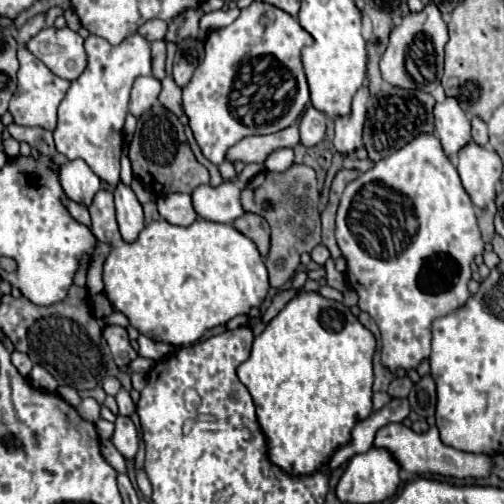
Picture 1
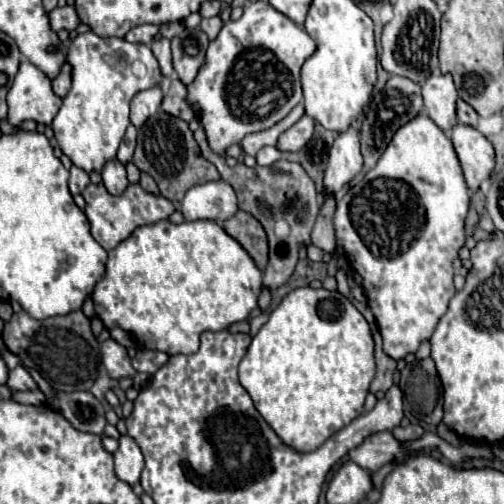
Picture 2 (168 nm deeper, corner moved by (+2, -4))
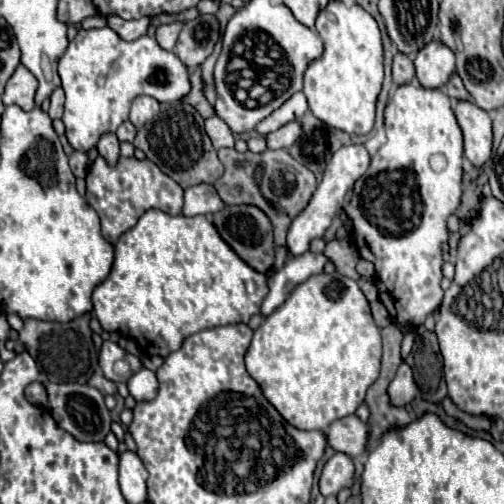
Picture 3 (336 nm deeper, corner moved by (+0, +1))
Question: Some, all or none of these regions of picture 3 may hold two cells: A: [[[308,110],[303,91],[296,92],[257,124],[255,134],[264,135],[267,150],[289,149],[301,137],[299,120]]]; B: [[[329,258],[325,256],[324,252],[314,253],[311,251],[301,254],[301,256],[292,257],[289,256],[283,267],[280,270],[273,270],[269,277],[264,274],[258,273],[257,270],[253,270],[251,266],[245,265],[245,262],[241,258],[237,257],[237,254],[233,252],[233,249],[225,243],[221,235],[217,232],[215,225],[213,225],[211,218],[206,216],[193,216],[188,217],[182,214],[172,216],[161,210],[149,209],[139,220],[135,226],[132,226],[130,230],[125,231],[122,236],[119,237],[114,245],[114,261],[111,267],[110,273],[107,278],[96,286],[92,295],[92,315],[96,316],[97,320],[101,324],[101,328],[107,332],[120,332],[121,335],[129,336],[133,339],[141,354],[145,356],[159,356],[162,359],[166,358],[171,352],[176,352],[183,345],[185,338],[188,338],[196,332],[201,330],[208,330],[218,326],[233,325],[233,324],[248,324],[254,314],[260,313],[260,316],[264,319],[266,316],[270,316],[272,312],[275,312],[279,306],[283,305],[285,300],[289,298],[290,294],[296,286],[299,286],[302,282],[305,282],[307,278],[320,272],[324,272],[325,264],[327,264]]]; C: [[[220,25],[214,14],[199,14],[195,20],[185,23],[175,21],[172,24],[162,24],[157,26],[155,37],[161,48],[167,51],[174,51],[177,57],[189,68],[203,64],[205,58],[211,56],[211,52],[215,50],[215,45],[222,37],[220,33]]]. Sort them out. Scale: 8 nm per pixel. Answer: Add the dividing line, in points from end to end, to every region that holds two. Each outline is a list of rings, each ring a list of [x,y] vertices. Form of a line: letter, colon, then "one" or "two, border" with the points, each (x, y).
A: two, border (298, 121), (288, 121), (264, 135)
B: two, border (267, 277), (267, 292), (261, 302), (260, 312)
C: two, border (183, 23), (178, 33), (174, 50)

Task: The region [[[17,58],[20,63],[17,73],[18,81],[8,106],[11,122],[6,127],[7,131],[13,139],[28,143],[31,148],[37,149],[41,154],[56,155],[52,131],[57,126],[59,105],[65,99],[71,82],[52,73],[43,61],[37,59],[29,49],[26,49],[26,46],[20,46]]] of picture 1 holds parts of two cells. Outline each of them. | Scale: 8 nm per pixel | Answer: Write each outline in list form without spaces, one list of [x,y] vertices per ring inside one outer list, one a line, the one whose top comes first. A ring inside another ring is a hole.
[[[20,46],[17,58],[20,63],[17,73],[18,81],[8,106],[11,121],[25,127],[43,127],[43,129],[53,131],[57,126],[59,105],[65,99],[71,82],[52,73],[43,61],[37,59],[29,49],[26,49],[26,46]]]
[[[13,121],[6,127],[13,139],[26,142],[31,148],[37,149],[41,154],[56,155],[56,148],[52,131],[43,127],[25,127]]]

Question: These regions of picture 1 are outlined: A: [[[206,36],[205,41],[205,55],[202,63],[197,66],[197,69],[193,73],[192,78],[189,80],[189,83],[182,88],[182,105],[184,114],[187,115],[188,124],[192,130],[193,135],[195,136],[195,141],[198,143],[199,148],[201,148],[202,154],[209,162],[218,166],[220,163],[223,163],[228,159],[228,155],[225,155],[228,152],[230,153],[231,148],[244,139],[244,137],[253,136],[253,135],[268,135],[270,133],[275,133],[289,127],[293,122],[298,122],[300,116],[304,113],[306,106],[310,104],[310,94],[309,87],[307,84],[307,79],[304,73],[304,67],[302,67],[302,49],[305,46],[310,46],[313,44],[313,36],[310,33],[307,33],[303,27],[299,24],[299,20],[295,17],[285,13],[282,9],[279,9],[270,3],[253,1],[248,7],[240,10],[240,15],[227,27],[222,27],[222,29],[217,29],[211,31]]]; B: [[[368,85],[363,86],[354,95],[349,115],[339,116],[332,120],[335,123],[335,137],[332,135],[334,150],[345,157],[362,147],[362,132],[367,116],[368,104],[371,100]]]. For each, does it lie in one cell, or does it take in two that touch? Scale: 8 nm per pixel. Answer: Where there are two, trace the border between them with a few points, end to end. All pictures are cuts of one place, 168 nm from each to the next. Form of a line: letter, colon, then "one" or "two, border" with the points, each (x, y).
A: one
B: one

